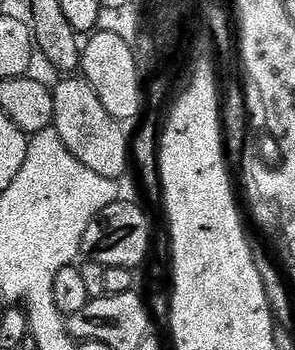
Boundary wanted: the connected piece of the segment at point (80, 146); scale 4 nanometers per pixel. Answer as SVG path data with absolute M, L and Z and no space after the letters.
M76 74L61 80L64 81L52 88L52 123L58 138L62 138L66 150L70 150L70 154L74 154L74 158L78 158L82 166L94 170L94 174L102 178L119 181L120 175L130 168L130 136L124 133L127 132L125 125L115 120L106 110L106 106L102 106L98 94L94 94L94 86L90 86L88 80Z

